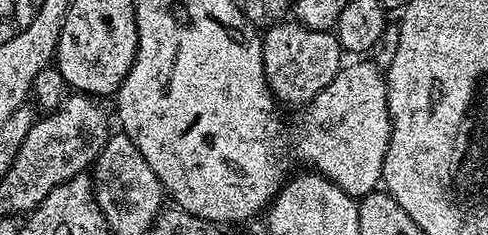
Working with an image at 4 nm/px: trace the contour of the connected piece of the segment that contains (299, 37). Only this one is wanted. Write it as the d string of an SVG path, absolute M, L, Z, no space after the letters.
M284 19L267 26L262 40L264 74L277 102L284 104L285 101L288 105L296 105L295 107L311 103L338 76L342 68L342 50L335 32L323 33L301 25L295 19Z

